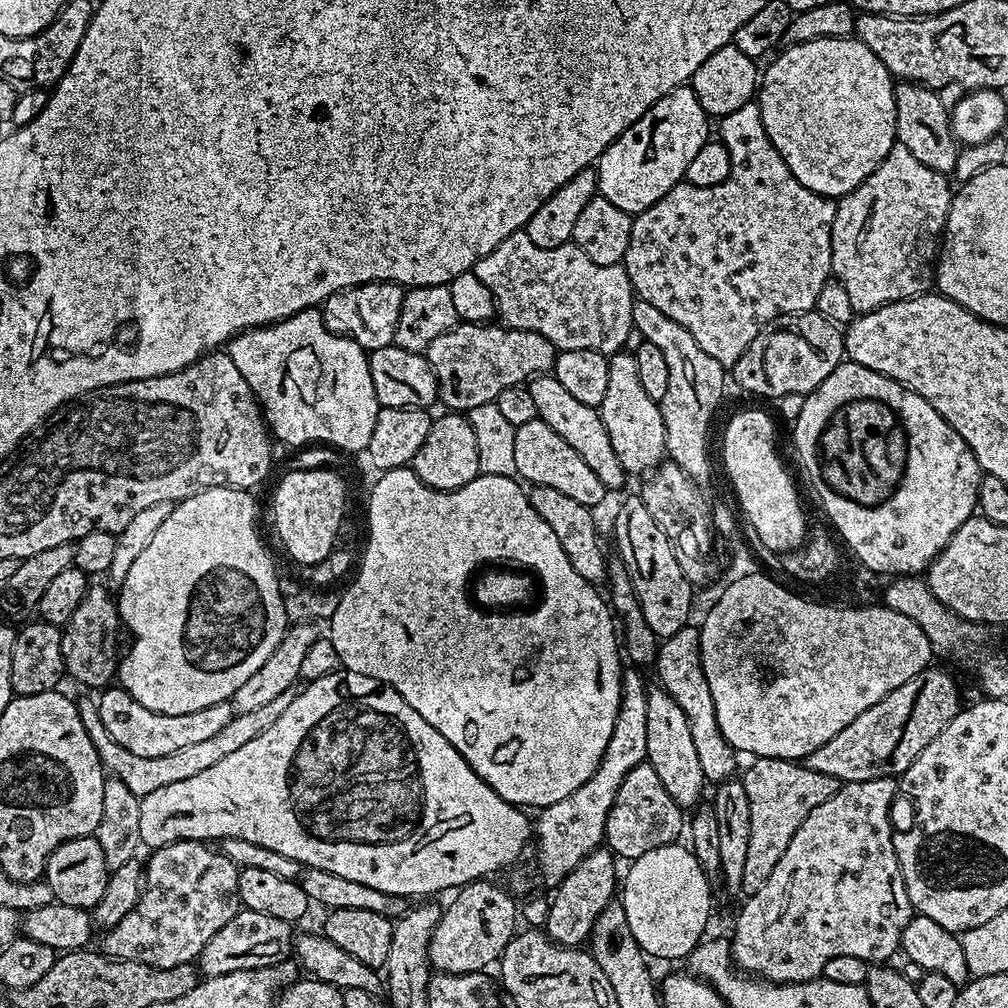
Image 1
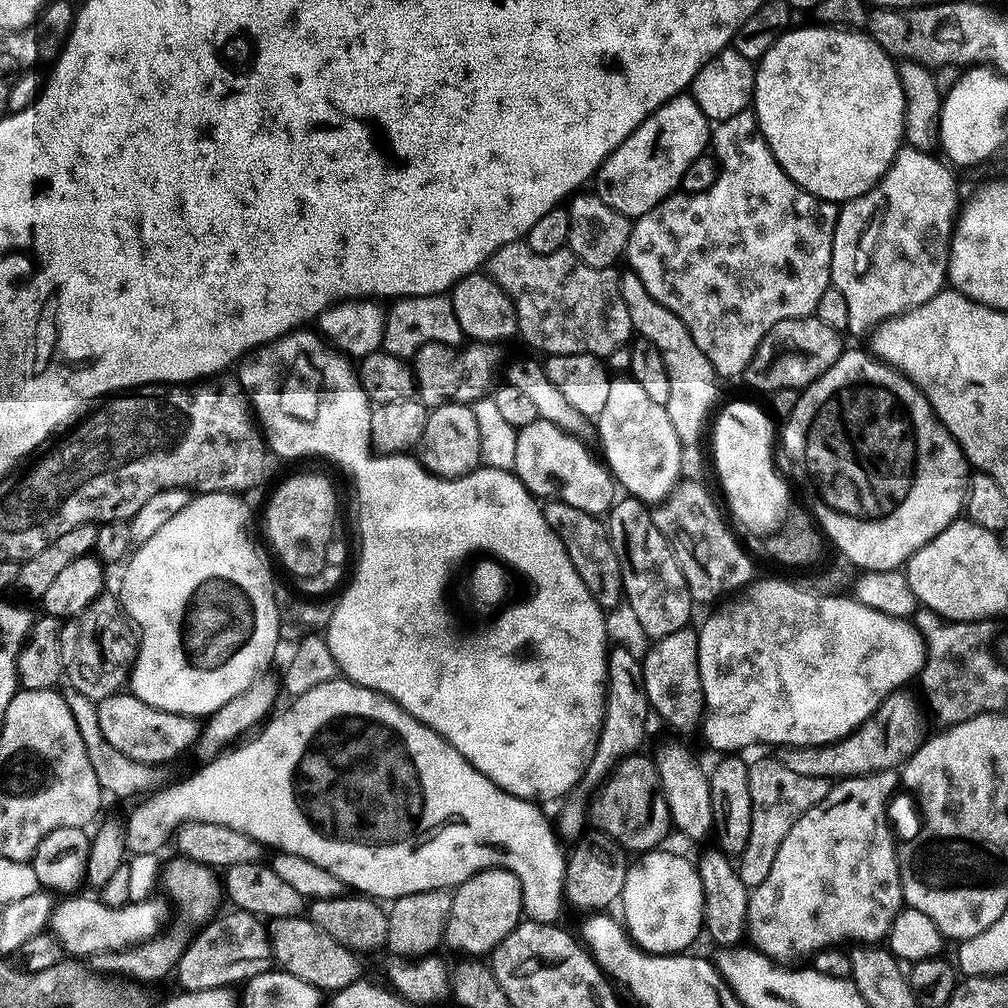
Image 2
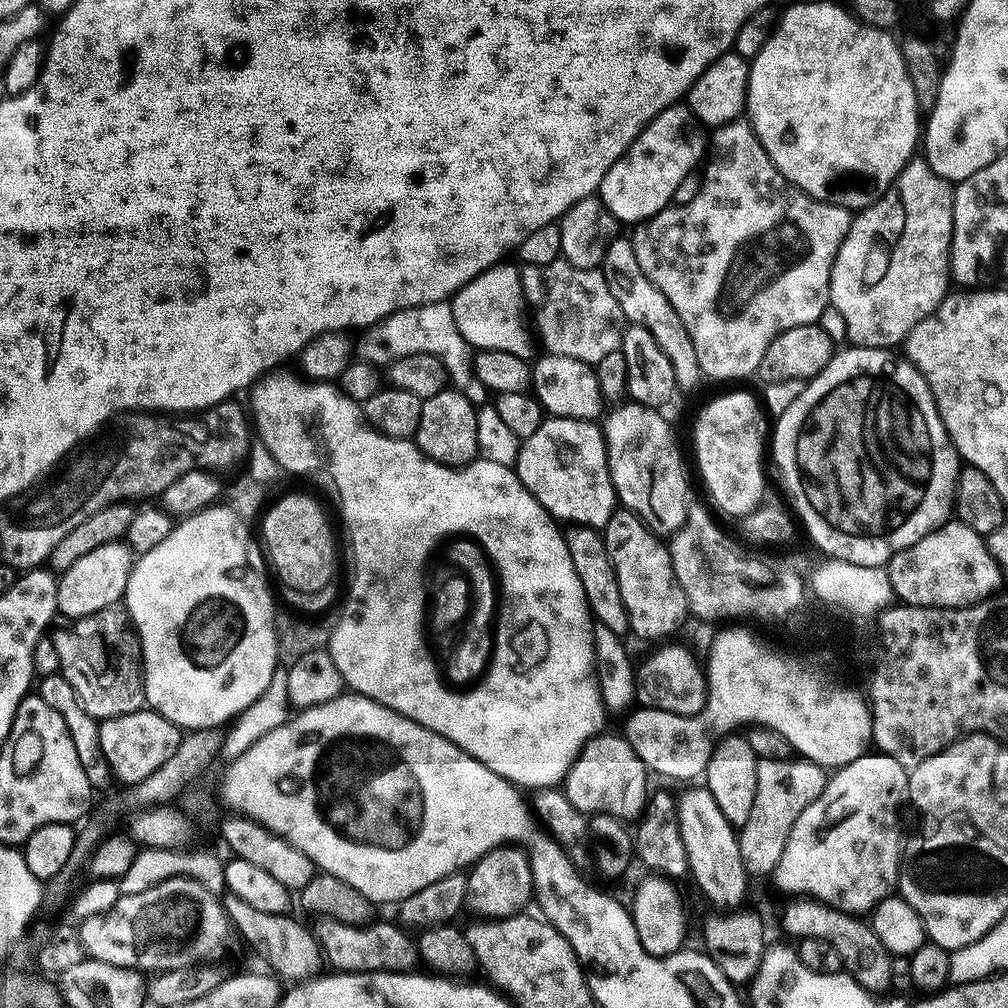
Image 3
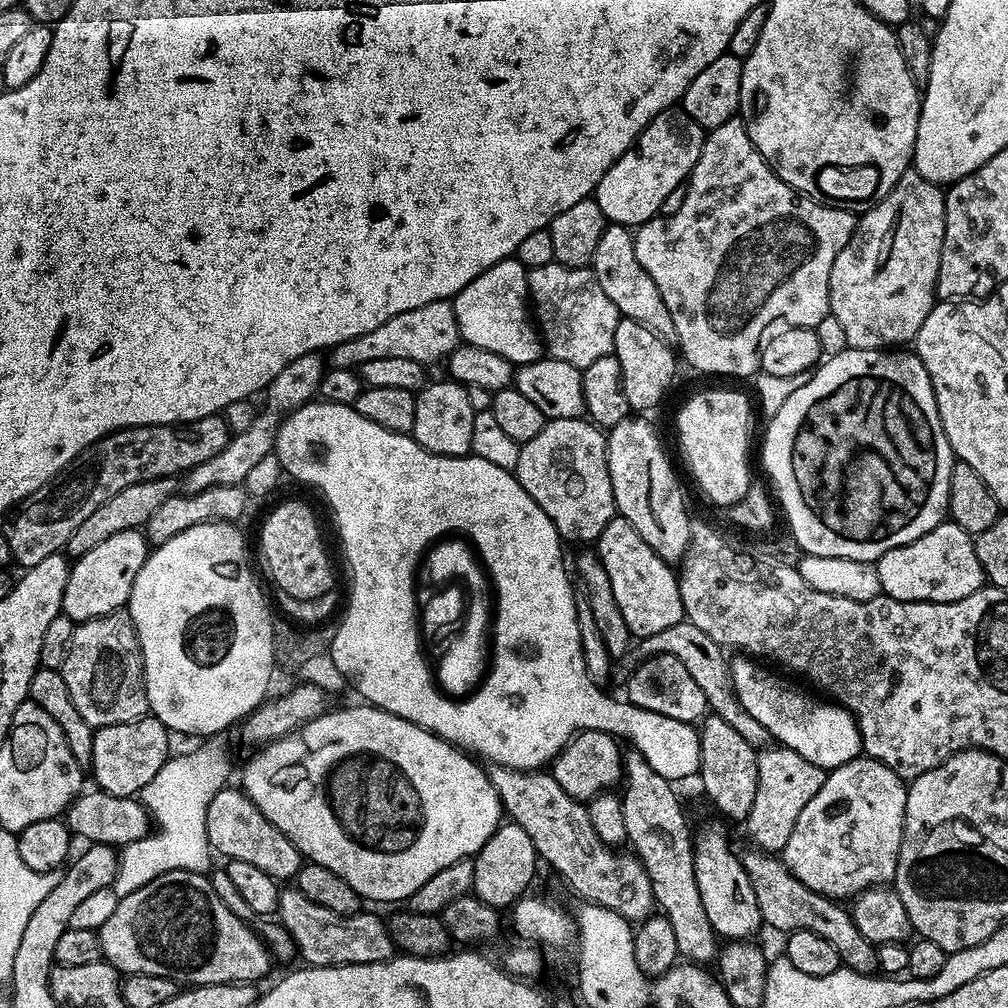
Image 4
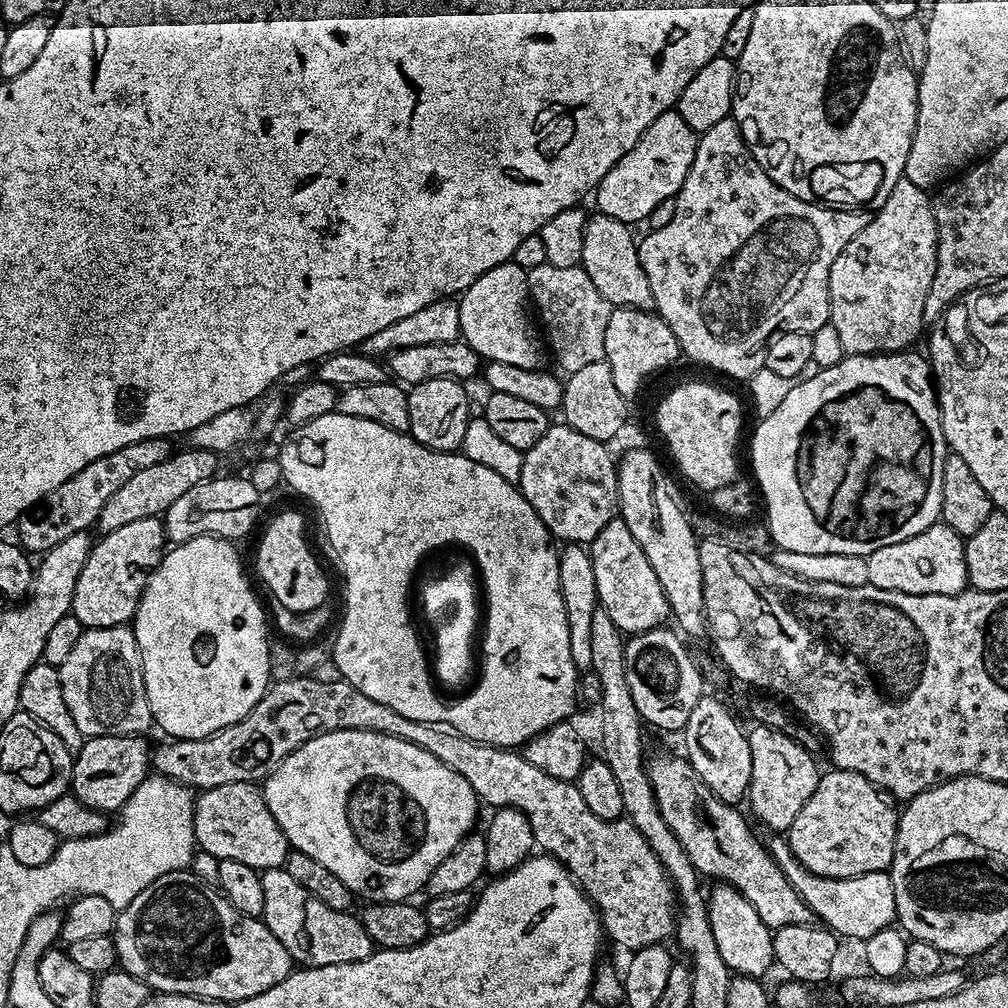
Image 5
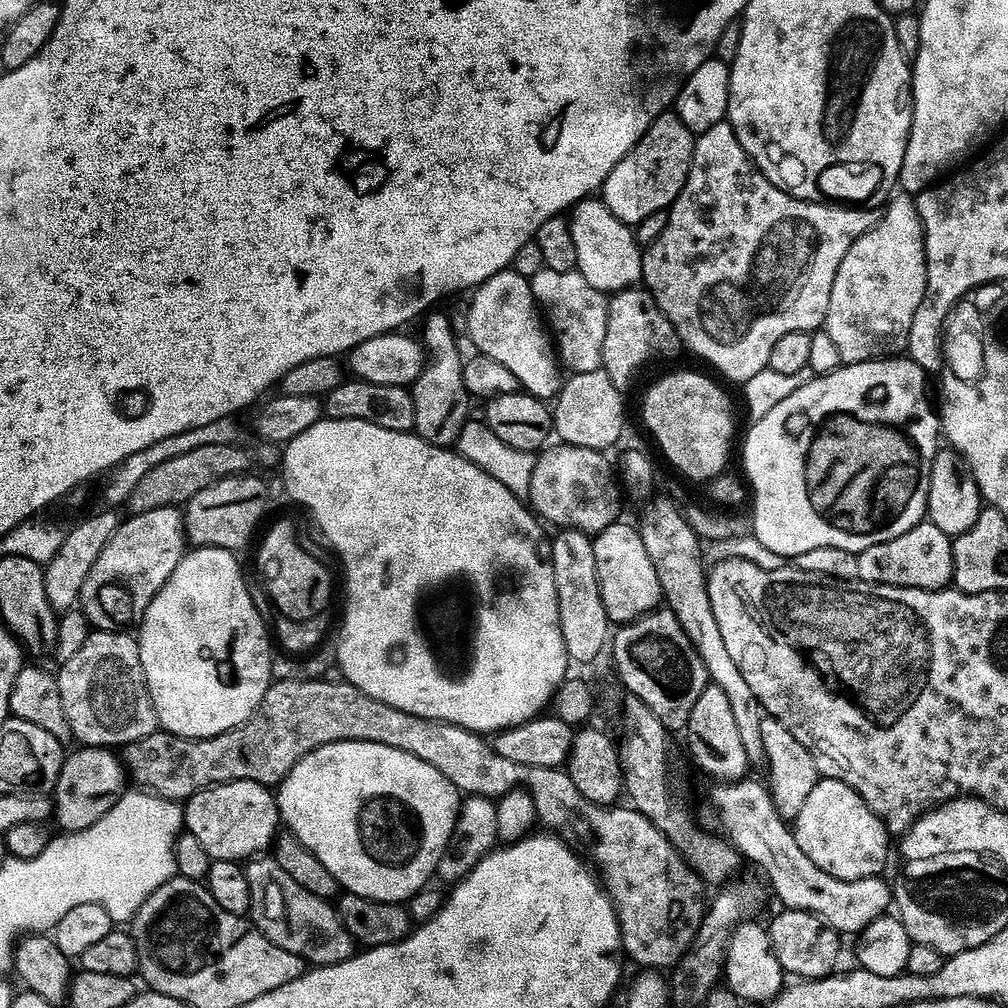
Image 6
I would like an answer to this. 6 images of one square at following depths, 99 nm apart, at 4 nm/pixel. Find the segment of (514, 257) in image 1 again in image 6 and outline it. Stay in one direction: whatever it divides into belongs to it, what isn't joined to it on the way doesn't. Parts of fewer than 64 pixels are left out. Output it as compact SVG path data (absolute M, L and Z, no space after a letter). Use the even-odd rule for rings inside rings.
M539 268L530 277L532 295L546 313L546 324L554 337L558 359L569 373L595 372L602 365L602 342L606 338L608 302L605 293L594 290L578 271L559 272Z

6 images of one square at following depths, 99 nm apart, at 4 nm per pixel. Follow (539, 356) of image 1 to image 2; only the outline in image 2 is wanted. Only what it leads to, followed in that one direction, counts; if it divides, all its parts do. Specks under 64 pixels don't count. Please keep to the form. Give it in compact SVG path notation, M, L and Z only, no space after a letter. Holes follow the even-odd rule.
M476 342L465 352L444 344L423 345L414 355L415 395L424 407L431 410L443 404L471 404L489 395L493 387L492 375L497 375L496 352L491 343Z

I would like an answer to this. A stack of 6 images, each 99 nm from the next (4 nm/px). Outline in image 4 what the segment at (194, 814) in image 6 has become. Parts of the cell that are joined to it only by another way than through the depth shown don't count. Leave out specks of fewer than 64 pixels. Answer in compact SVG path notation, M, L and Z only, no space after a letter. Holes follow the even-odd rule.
M229 786L214 794L210 810L206 810L206 834L213 853L220 855L221 852L228 860L251 862L277 882L291 881L301 870L302 857L294 842L239 787Z

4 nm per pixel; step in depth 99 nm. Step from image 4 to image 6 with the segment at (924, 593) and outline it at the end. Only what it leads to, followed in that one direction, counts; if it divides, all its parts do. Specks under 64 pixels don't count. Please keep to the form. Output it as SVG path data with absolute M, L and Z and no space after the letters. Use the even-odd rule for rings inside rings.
M921 522L906 534L890 538L856 553L858 577L872 584L897 584L903 588L945 587L952 579L952 540L938 526Z

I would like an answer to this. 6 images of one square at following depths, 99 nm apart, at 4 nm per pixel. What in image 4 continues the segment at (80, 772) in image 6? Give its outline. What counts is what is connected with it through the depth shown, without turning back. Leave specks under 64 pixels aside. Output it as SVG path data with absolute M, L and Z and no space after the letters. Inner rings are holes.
M151 714L134 722L122 722L114 726L95 729L92 733L92 766L90 769L91 779L92 776L96 779L95 787L99 791L109 792L115 796L136 796L144 789L146 782L150 782L150 778L154 778L154 774L158 774L158 770L162 770L162 766L170 759L168 736L170 737L169 728Z

